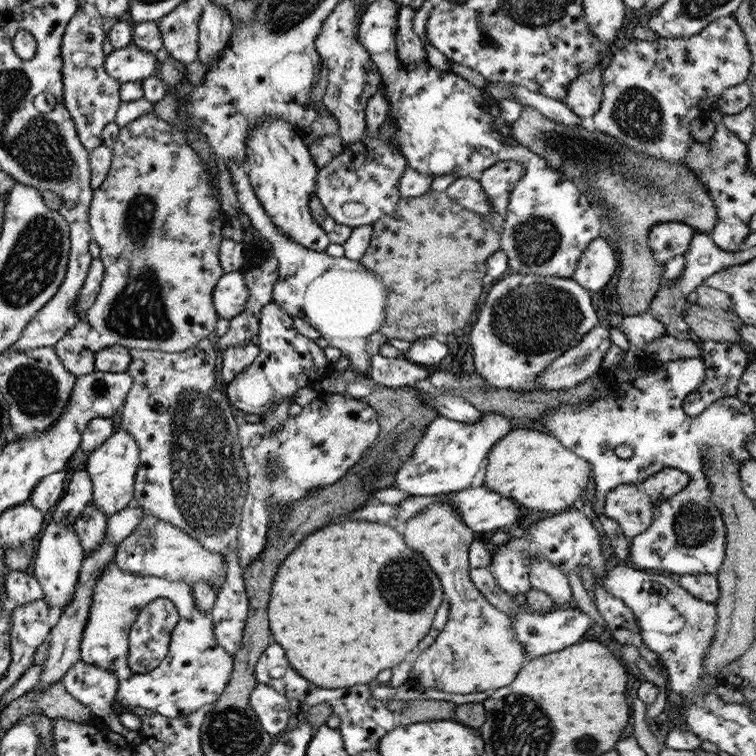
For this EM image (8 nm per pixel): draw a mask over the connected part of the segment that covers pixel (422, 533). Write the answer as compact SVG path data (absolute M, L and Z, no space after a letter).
M446 501L432 503L406 521L406 543L430 563L440 579L446 600L450 602L448 622L436 641L414 657L403 679L408 684L420 684L450 694L491 692L512 684L519 670L529 661L524 645L516 639L512 619L490 604L470 579L469 549L477 538L481 537L460 519L456 507Z

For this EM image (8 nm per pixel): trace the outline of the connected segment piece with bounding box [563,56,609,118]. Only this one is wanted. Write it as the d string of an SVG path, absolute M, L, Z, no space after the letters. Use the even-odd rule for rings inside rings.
M605 56L603 62L596 63L596 67L590 67L587 72L580 74L568 87L568 96L563 102L582 118L593 117L600 108L603 98L603 69L608 59L609 56Z

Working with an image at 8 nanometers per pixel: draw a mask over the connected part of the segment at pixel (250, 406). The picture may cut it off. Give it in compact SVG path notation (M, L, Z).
M274 302L261 311L258 340L260 353L254 362L226 384L226 396L235 410L261 418L270 415L280 400L293 400L300 388L312 386L331 370L323 349L315 340L299 334L293 318Z

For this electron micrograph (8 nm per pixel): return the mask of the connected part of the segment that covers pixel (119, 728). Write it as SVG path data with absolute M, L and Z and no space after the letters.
M80 660L68 669L61 682L68 694L83 705L87 705L94 716L108 724L112 731L122 735L127 743L134 746L142 742L138 731L128 730L121 723L121 717L114 714L110 705L118 691L116 674Z

